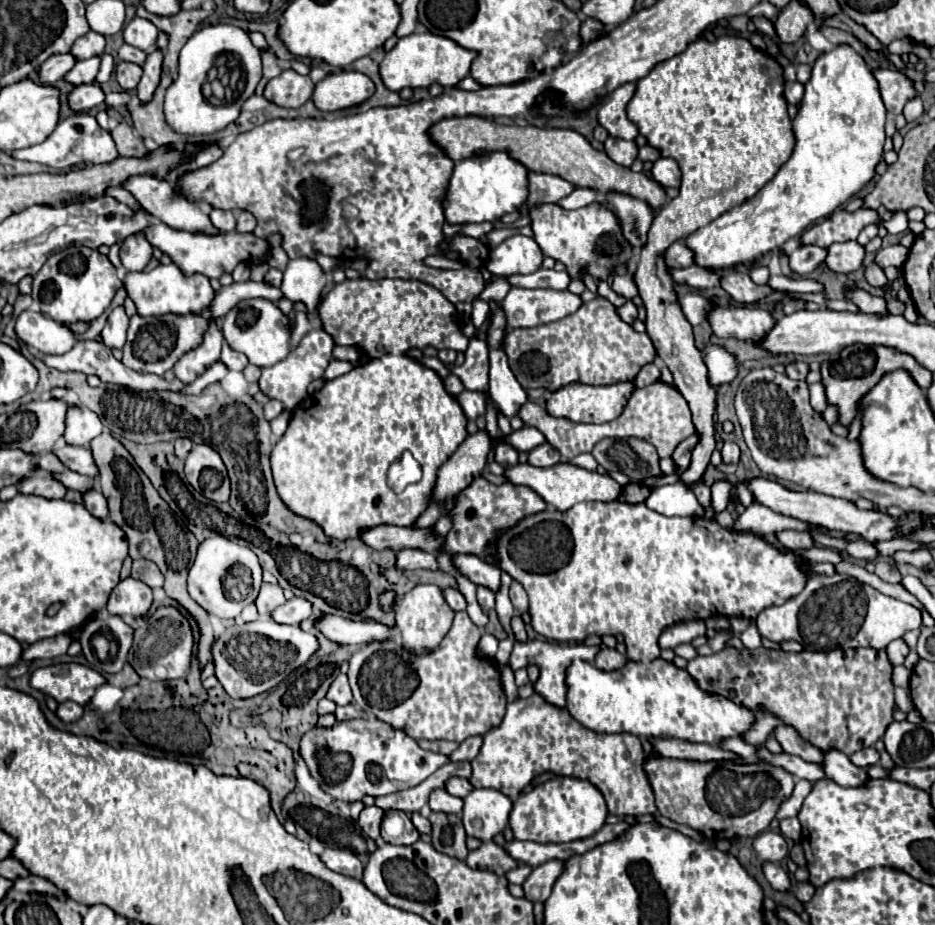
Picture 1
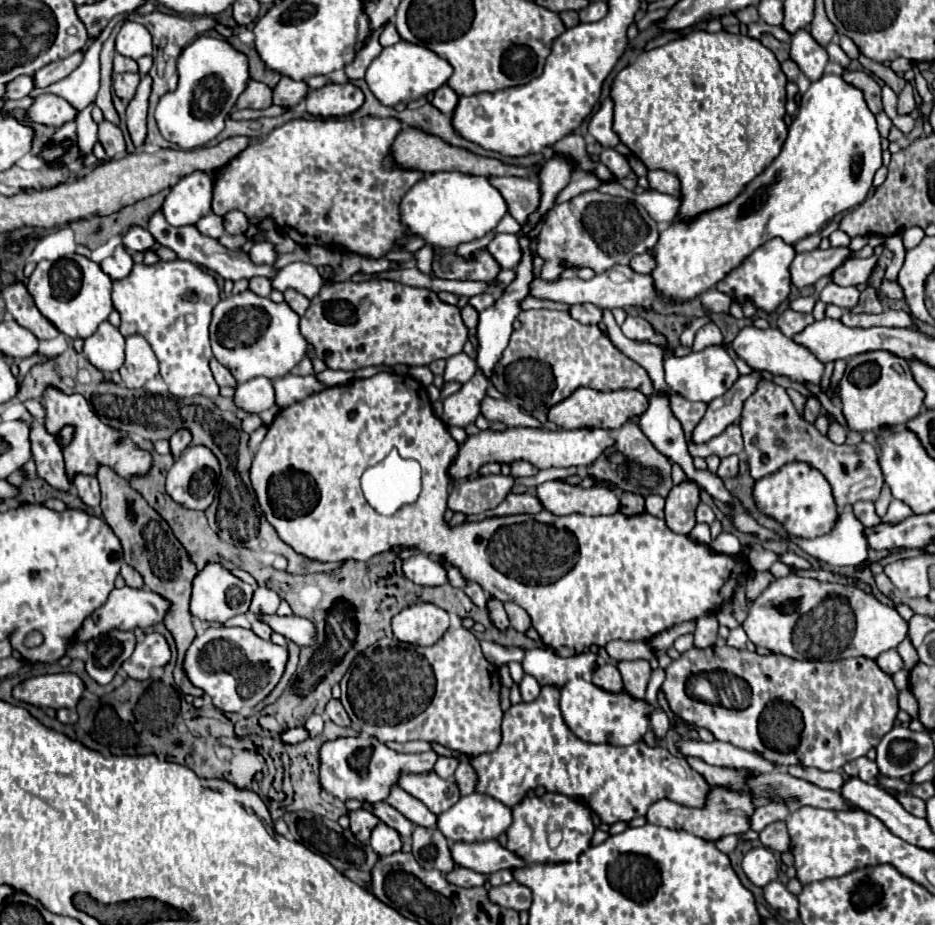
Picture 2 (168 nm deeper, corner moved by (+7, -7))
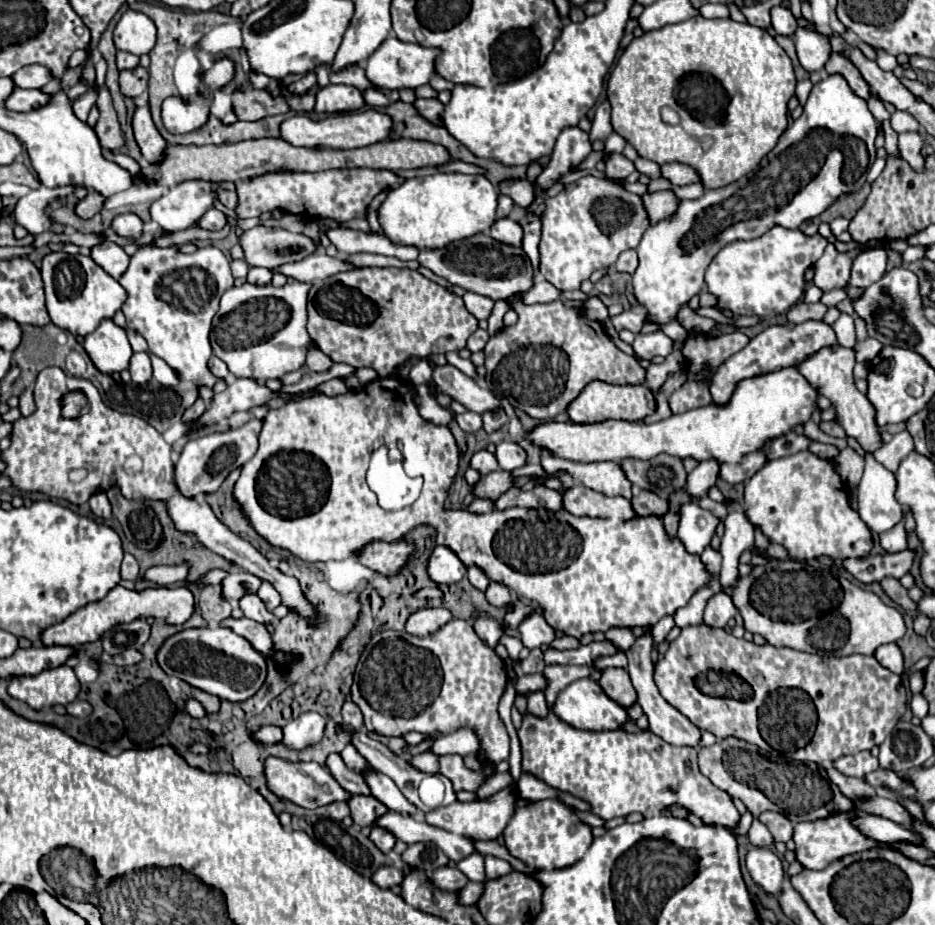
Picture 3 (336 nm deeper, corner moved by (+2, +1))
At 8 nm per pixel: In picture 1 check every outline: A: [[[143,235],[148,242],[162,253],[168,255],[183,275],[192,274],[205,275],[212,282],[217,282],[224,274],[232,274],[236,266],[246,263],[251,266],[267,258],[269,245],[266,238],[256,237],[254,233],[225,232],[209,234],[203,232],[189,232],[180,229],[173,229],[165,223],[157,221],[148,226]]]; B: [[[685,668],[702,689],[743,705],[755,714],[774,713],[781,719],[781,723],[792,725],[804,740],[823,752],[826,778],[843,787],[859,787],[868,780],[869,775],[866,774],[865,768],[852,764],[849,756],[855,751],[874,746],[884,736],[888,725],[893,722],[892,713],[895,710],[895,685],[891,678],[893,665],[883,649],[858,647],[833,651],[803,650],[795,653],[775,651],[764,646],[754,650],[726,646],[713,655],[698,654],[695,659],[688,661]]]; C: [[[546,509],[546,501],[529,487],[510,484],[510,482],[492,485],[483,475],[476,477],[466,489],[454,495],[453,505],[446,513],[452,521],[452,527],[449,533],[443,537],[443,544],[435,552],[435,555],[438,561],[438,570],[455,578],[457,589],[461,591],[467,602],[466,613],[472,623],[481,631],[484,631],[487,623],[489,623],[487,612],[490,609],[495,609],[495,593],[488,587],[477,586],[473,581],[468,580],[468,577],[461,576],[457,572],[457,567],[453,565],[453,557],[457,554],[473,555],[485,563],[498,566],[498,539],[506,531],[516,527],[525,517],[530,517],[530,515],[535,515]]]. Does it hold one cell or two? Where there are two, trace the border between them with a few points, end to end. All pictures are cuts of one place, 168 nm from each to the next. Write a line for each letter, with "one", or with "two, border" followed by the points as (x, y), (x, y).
A: one
B: two, border (823, 752), (837, 748), (848, 756)
C: two, border (477, 586), (476, 600), (486, 612)

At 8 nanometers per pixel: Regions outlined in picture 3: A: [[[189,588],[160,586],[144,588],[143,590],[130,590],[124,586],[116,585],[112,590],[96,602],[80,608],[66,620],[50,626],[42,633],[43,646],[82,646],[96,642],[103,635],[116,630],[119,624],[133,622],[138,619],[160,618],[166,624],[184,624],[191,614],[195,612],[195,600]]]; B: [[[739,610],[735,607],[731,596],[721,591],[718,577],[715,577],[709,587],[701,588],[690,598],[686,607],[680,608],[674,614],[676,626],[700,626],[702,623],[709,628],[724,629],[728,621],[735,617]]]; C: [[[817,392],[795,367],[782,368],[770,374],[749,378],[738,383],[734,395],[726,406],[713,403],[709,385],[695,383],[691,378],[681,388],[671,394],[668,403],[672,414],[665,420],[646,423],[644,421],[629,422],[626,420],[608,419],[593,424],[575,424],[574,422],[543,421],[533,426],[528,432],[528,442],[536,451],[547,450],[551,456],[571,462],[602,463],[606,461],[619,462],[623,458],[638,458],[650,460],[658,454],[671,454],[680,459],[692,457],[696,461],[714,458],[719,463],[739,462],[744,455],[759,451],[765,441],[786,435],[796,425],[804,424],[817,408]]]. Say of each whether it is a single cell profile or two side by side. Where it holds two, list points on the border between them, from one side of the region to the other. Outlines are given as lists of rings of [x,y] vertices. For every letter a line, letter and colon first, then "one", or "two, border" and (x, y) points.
A: one
B: two, border (720, 592), (716, 592), (706, 602), (703, 609), (703, 622)
C: two, border (713, 403), (693, 409), (673, 415)

